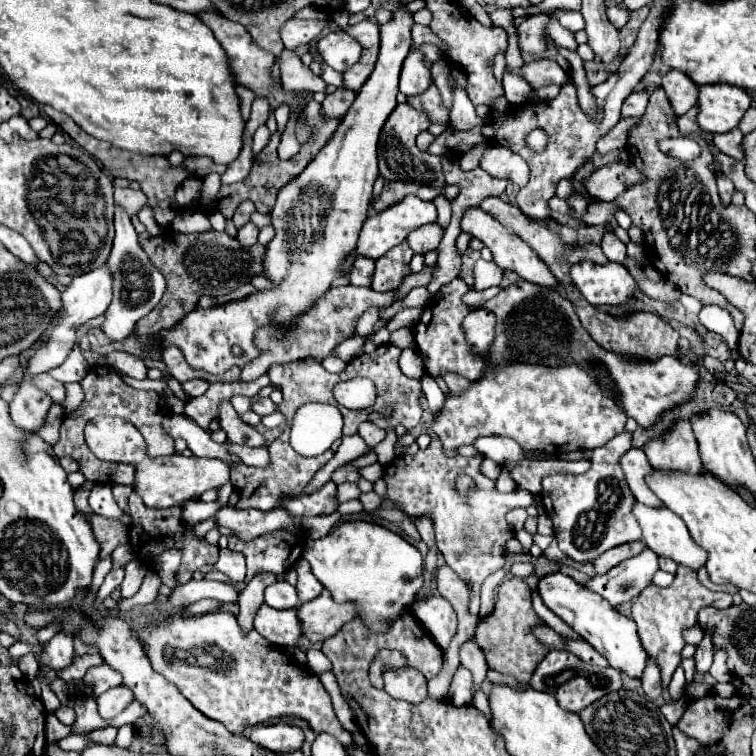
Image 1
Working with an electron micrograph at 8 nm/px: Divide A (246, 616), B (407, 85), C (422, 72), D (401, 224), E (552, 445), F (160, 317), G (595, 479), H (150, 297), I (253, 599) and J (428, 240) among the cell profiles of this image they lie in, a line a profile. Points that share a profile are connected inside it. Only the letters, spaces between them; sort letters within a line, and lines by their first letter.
A I
B C
D
E
F
G
H
J

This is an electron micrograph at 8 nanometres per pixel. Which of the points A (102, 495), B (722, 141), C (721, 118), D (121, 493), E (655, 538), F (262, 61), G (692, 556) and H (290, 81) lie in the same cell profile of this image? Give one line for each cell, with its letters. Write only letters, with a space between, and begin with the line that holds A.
A
B
C
D
E G
F
H

